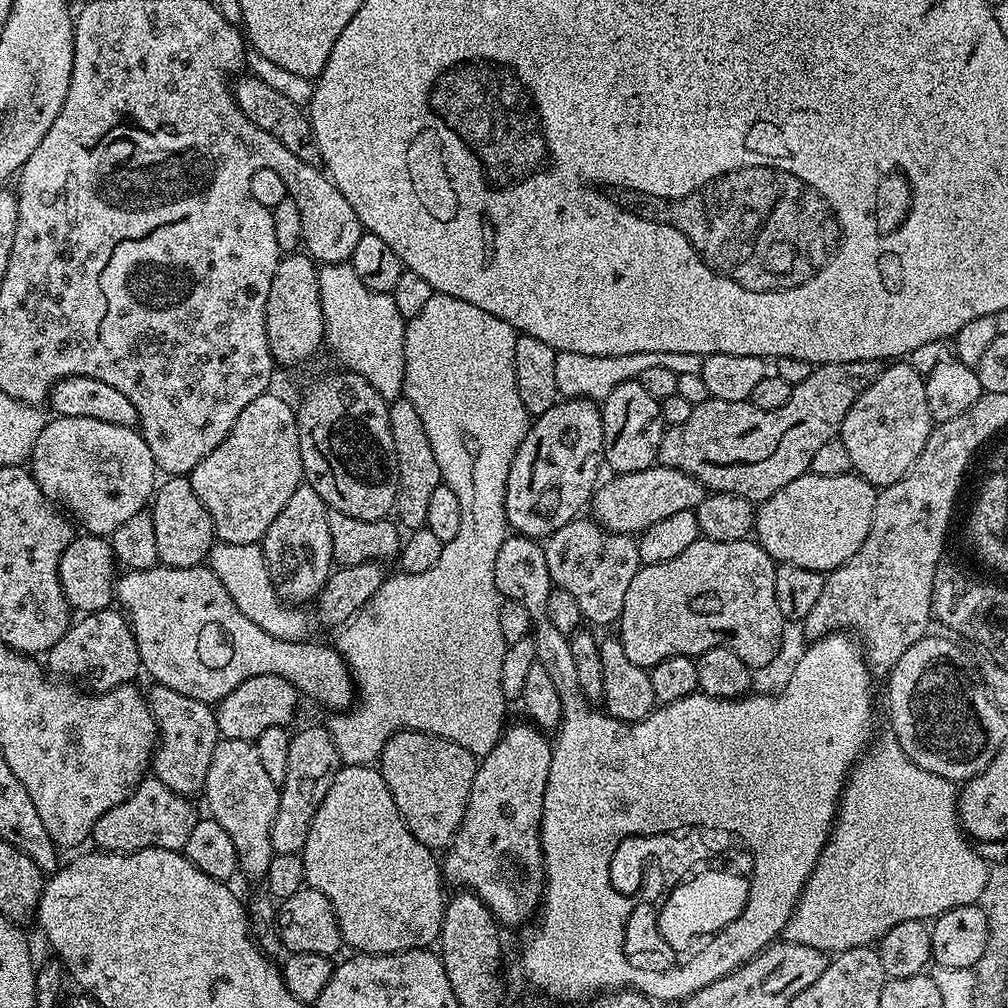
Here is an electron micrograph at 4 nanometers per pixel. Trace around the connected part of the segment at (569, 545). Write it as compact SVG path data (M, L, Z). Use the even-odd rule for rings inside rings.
M577 518L566 522L542 545L553 585L573 596L581 617L587 623L615 625L626 603L626 590L630 590L634 574L642 567L637 537L627 532L609 532L591 518Z

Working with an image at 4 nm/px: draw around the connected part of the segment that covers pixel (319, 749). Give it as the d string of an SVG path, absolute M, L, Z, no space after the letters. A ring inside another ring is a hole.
M312 724L301 732L291 733L290 754L286 758L286 776L280 788L278 814L270 830L270 842L275 855L300 854L304 851L306 834L312 825L314 814L326 798L326 790L332 785L332 775L341 767L342 761L334 746L334 738L327 727Z

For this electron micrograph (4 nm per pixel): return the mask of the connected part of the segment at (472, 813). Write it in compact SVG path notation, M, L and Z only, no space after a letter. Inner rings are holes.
M523 723L505 727L494 750L477 763L466 814L442 856L445 881L477 895L504 926L527 925L544 899L540 823L550 778L552 744L541 729Z

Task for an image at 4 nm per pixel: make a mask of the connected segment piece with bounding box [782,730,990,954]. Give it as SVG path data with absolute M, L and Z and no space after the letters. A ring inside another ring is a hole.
M884 730L880 736L880 741L878 740L879 736L875 743L856 761L852 771L848 774L844 791L840 794L840 807L836 813L836 823L832 825L832 834L828 837L826 846L806 882L804 892L800 895L800 901L796 904L796 909L790 914L790 918L786 922L782 933L785 940L802 946L814 946L814 950L822 950L826 954L839 954L851 948L872 946L898 922L906 922L907 920L931 921L954 906L977 903L982 890L986 890L990 864L989 861L983 860L976 853L975 847L965 836L963 828L960 827L960 813L956 810L957 785L938 774L930 774L930 770L922 770L922 766L915 764L900 748L899 742L894 739L891 731Z

